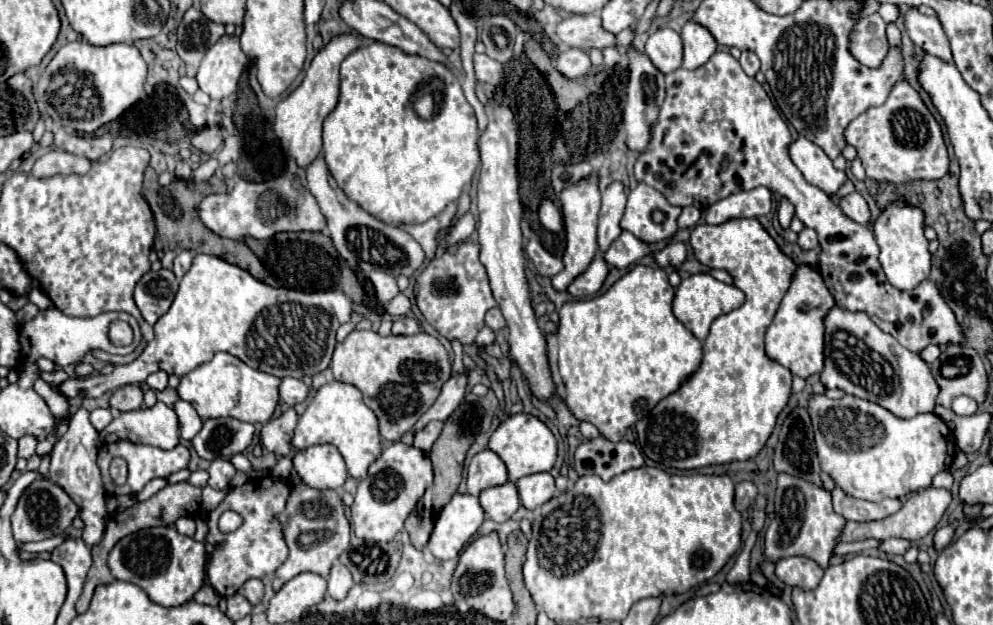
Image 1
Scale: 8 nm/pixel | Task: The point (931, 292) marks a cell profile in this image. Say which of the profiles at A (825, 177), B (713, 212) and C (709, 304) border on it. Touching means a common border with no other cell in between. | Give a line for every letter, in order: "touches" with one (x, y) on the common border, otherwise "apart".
A: touches (803, 175)
B: touches (740, 190)
C: apart

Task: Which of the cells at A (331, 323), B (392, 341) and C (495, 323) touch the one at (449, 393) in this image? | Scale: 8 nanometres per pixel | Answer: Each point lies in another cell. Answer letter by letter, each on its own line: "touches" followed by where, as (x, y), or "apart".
A: apart
B: touches (432, 404)
C: apart

